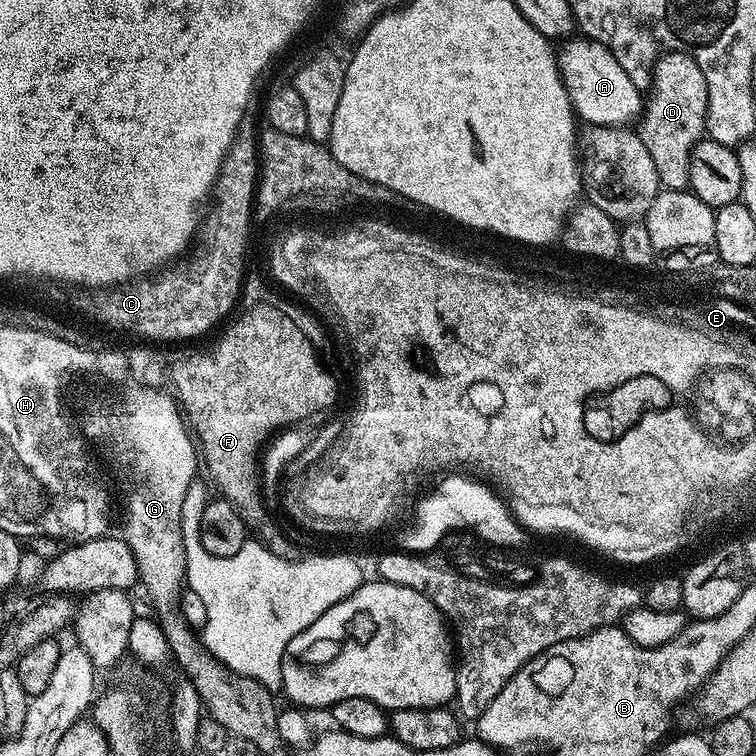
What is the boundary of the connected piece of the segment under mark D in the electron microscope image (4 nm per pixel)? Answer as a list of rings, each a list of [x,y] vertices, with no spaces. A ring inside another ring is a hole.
[[[665,51],[652,67],[652,83],[646,89],[646,99],[642,104],[642,115],[638,120],[638,131],[642,138],[642,146],[650,153],[654,161],[654,170],[658,170],[658,178],[665,189],[682,192],[689,187],[690,162],[692,150],[697,140],[705,135],[706,114],[708,113],[708,83],[691,54],[688,52]]]

